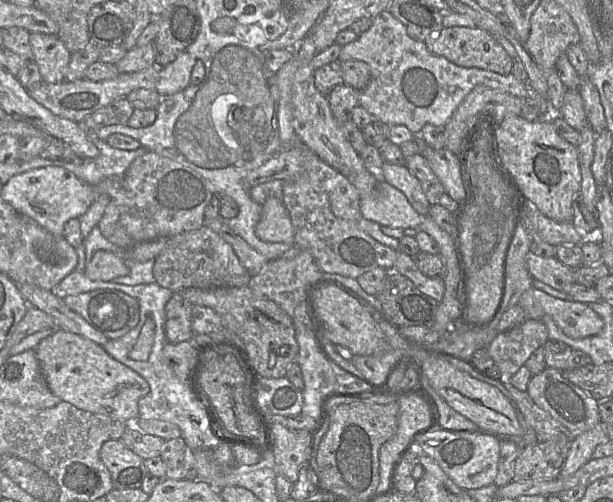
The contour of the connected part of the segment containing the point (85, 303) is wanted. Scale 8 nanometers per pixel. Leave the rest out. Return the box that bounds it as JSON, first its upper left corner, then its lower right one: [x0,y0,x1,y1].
[63,289,140,339]

